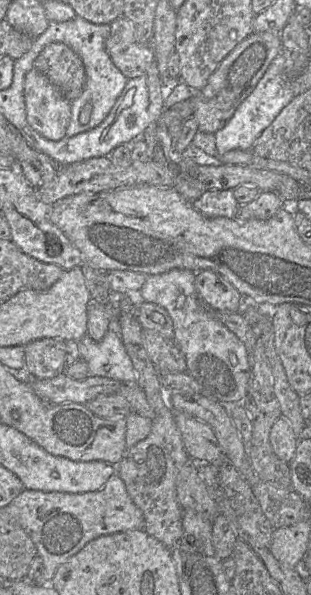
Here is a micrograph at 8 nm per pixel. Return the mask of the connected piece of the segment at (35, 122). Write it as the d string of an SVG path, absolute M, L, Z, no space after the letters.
M36 68L26 74L24 98L27 120L32 128L50 140L66 136L71 120L71 102Z

